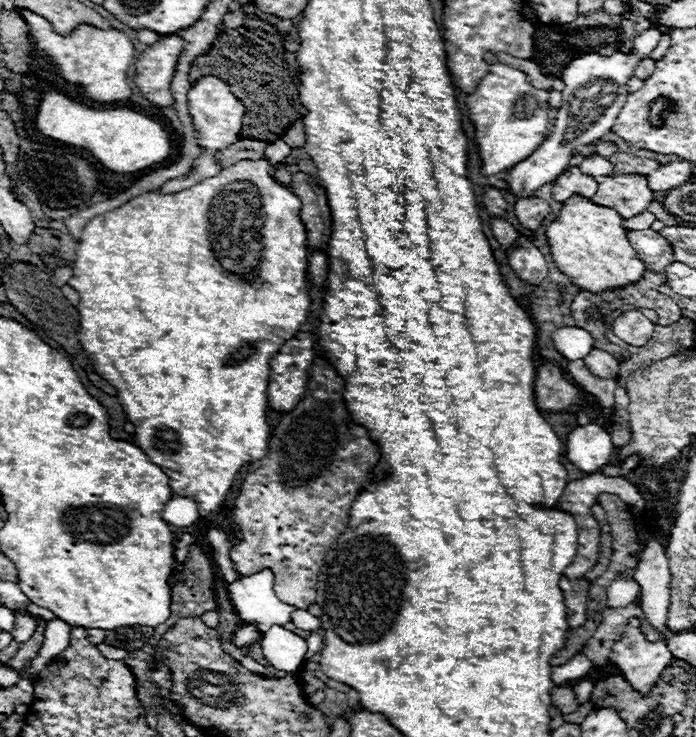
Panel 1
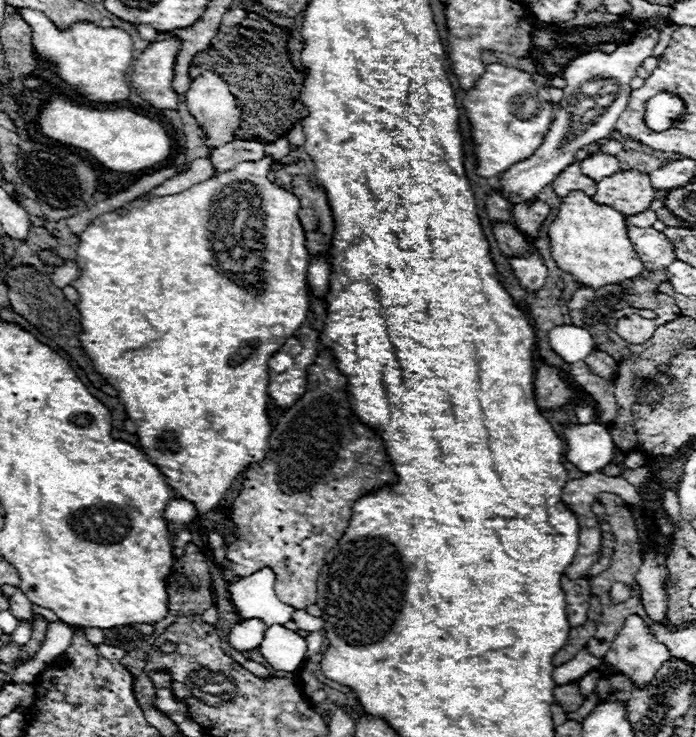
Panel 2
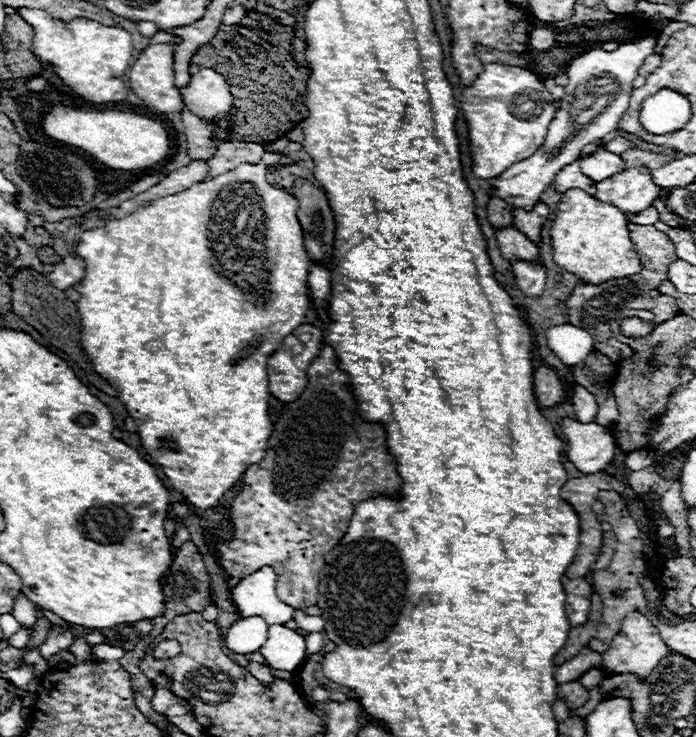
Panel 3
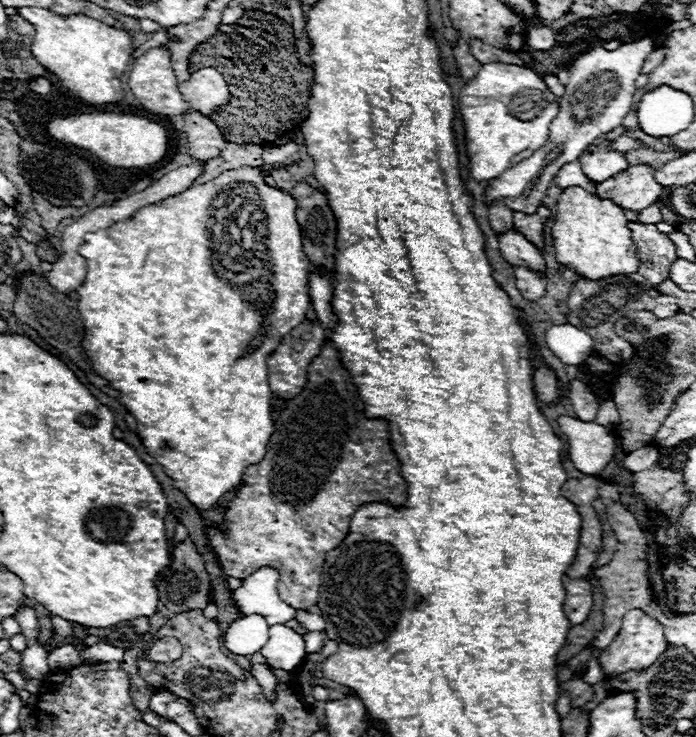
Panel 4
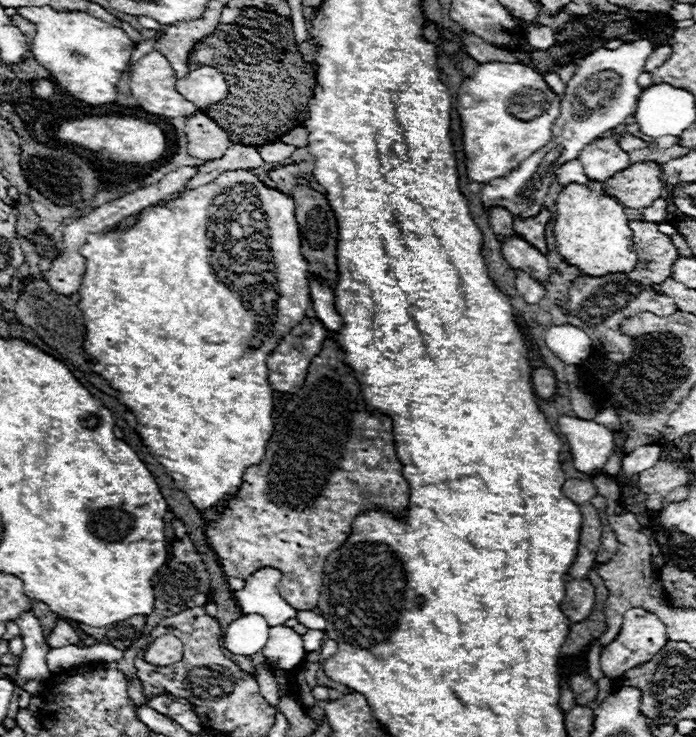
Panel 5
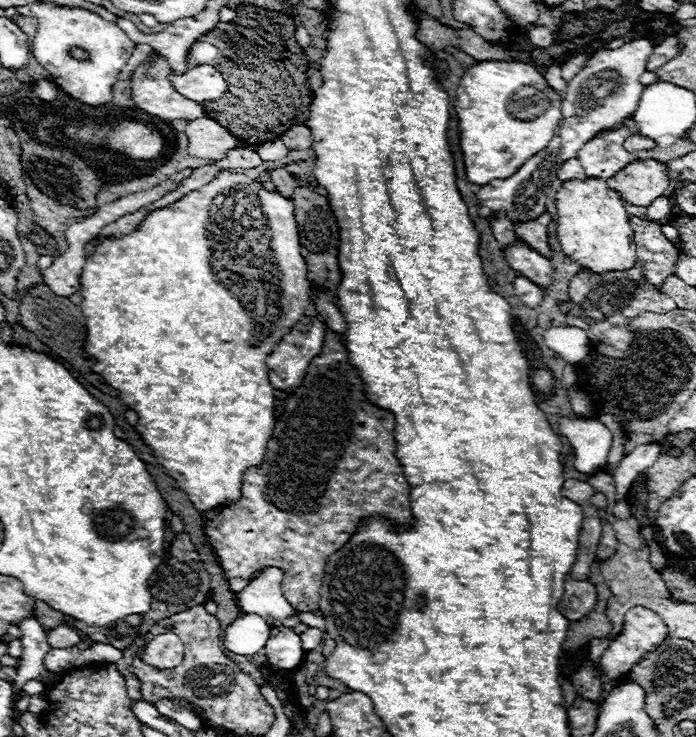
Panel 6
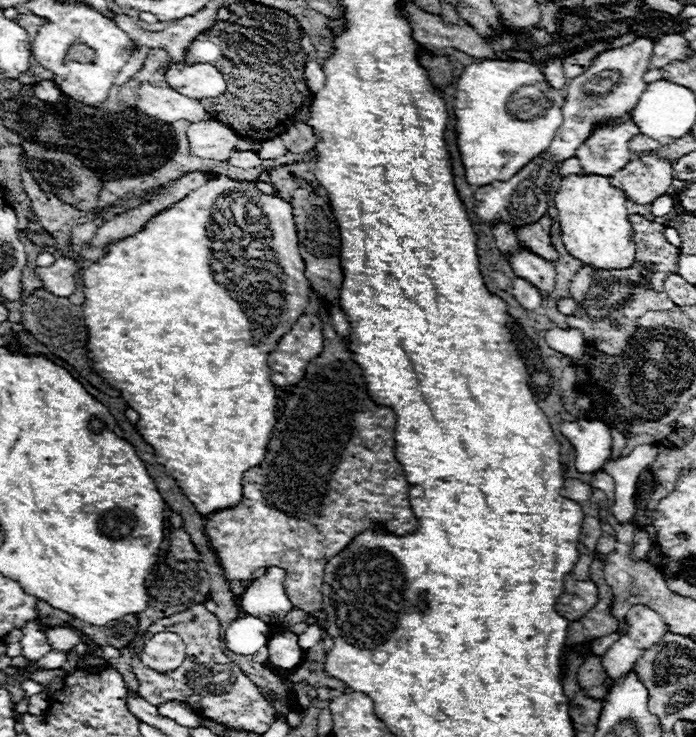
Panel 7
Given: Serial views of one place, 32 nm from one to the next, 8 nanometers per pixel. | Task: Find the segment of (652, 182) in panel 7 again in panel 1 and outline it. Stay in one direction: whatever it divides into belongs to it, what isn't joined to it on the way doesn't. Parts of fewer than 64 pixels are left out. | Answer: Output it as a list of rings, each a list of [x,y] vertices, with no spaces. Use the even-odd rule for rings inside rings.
[[[618,174],[598,182],[598,190],[590,200],[594,204],[614,208],[622,218],[630,218],[648,208],[654,200],[654,192],[648,188],[646,176]]]

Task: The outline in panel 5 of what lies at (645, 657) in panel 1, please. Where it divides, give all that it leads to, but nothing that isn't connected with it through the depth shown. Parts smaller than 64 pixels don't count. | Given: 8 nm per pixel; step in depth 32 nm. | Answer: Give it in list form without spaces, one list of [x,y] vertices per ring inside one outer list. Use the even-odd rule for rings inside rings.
[[[632,608],[624,614],[624,624],[622,624],[620,634],[604,648],[600,656],[602,672],[608,678],[618,678],[626,670],[650,660],[652,654],[656,654],[664,644],[666,644],[666,626],[660,622],[660,618],[644,608]]]

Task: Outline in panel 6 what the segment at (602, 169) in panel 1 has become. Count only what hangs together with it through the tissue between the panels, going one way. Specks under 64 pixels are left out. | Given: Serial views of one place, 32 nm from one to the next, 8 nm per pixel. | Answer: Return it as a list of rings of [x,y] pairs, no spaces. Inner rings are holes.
[[[624,124],[614,130],[604,130],[588,140],[588,144],[578,152],[578,160],[582,162],[586,176],[610,178],[618,170],[626,168],[632,162],[632,154],[624,148],[624,142],[632,134],[636,134],[636,130]]]

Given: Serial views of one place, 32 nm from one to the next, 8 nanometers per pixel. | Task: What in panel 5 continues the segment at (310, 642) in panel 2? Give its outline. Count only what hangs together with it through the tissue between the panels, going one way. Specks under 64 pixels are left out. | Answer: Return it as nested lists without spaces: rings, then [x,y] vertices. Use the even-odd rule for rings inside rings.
[[[308,630],[306,634],[302,634],[302,642],[304,642],[306,652],[318,650],[324,640],[326,640],[326,634],[322,630]]]

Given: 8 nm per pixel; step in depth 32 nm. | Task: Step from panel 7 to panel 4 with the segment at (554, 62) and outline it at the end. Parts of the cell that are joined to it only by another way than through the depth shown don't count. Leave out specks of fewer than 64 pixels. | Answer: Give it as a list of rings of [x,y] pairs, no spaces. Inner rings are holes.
[[[546,74],[544,76],[544,82],[546,82],[546,86],[548,86],[548,90],[552,94],[556,94],[556,96],[562,96],[564,94],[564,84],[560,84],[560,80],[558,80],[556,74]]]

